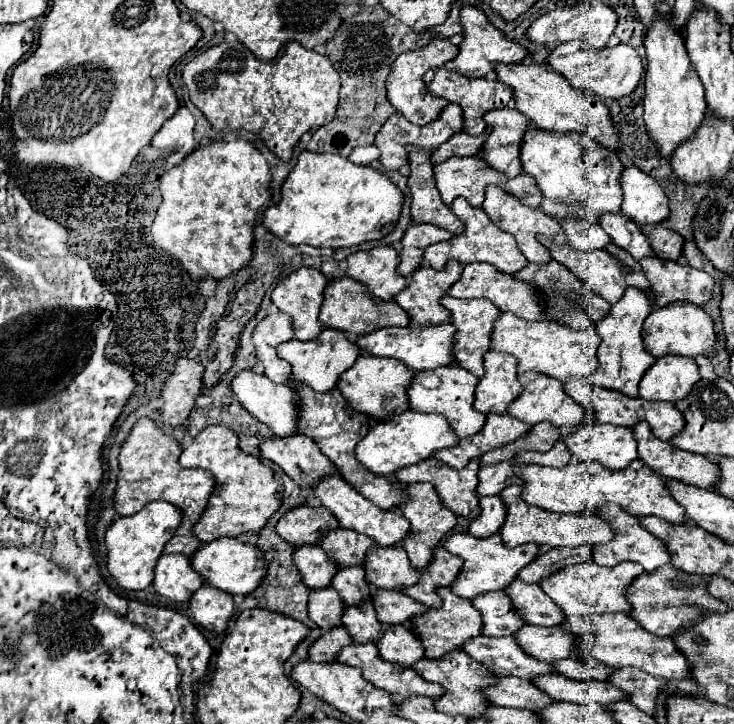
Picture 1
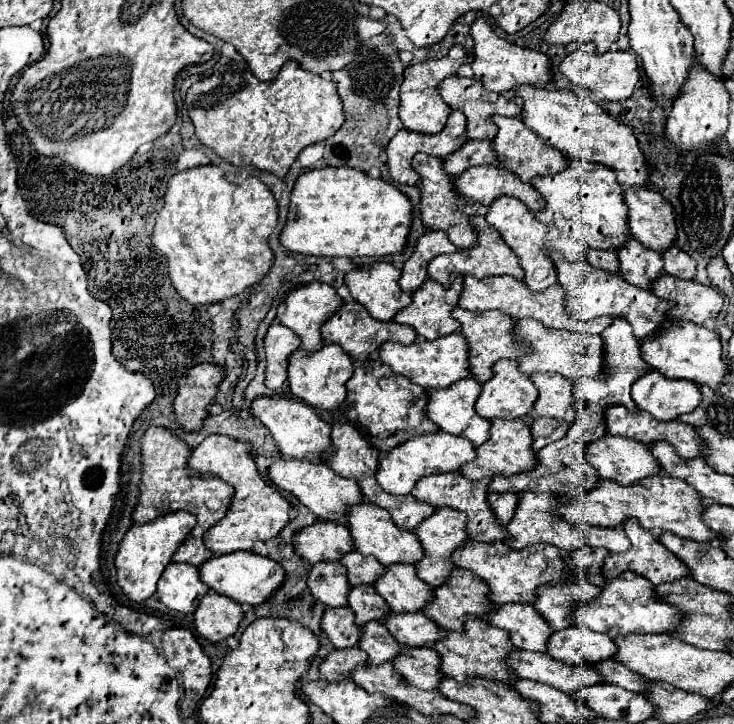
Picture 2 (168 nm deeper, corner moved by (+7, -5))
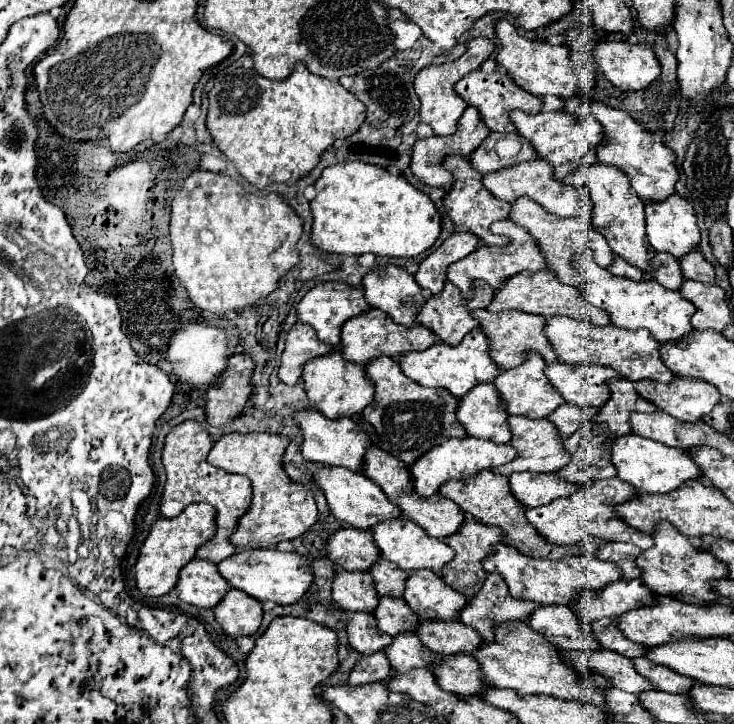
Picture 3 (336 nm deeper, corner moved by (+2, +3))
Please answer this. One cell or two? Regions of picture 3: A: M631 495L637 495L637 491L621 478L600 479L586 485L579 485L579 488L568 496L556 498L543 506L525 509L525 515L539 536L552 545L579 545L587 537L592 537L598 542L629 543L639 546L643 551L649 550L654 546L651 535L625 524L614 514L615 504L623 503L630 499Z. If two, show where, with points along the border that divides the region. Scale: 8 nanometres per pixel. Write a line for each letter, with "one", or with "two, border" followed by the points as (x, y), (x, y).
A: one

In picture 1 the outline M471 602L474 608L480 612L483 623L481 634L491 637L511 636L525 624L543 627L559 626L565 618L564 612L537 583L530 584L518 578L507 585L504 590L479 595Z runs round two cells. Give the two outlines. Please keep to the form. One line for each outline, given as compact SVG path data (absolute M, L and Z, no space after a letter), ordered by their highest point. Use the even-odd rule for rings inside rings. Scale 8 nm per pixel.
M516 578L503 591L510 599L514 611L525 624L553 627L564 622L564 612L537 583L530 584Z
M492 591L471 600L482 619L481 634L491 637L504 637L515 634L525 625L524 620L514 611L506 593Z

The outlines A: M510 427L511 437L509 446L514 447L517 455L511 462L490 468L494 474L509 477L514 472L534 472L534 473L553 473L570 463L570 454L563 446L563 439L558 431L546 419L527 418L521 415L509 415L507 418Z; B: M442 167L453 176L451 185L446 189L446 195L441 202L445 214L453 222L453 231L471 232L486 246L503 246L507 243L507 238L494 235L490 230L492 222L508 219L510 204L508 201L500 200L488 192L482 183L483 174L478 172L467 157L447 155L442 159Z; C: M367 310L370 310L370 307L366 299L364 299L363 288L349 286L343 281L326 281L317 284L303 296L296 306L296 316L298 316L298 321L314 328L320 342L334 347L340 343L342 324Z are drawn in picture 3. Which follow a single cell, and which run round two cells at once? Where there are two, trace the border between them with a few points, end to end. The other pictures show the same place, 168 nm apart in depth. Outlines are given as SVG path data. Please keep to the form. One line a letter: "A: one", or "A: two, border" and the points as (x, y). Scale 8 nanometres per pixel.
A: one
B: one
C: one

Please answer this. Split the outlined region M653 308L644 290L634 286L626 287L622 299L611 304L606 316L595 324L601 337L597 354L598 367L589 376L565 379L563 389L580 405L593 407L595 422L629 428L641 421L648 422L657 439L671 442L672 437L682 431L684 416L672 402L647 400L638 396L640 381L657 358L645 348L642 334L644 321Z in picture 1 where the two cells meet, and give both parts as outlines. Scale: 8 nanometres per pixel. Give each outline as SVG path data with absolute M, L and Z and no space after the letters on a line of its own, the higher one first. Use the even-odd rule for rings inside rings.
M634 286L626 287L622 299L611 304L606 316L595 324L601 342L597 354L598 367L588 376L589 383L608 390L621 391L631 397L638 396L638 387L644 373L654 365L657 358L645 348L642 334L644 321L653 308L644 290Z
M588 376L565 379L563 389L574 401L584 406L592 406L595 422L610 423L621 427L632 428L641 421L648 422L653 433L662 441L671 442L672 437L680 434L685 421L684 416L676 409L674 403L668 401L647 400L639 396L631 397L621 391L608 390L589 383Z

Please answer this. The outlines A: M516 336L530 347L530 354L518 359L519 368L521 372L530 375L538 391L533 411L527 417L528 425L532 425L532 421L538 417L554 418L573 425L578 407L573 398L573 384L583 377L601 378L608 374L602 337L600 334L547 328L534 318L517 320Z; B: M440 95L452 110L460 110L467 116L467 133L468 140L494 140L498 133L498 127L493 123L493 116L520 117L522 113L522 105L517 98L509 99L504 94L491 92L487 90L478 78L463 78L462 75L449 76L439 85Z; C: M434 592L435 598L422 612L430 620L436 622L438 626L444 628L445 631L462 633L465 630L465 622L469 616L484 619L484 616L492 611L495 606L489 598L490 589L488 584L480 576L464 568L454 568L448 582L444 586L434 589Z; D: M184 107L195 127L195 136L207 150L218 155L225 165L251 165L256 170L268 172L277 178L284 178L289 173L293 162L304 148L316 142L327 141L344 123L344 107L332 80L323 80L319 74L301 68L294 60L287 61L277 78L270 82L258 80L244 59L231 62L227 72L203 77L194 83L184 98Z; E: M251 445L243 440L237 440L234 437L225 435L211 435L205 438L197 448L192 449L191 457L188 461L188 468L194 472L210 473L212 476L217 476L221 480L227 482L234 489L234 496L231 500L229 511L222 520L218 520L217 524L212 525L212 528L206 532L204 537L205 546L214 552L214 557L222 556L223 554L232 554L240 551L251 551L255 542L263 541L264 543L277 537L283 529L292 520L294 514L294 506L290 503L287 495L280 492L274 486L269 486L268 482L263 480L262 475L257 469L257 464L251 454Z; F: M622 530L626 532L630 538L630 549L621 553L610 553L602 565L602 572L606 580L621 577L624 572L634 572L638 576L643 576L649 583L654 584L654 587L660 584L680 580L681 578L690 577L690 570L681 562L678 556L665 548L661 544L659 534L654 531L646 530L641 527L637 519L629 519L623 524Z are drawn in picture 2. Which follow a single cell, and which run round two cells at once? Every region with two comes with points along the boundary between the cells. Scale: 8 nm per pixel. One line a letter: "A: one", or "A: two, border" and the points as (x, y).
A: two, border (530, 375), (535, 372), (551, 371), (560, 373), (573, 383)
B: one
C: one
D: one
E: one
F: one

